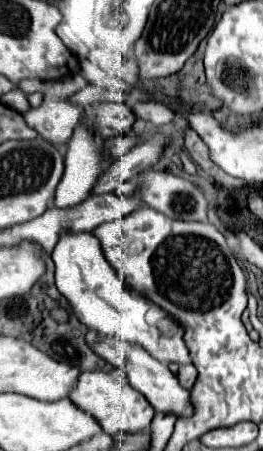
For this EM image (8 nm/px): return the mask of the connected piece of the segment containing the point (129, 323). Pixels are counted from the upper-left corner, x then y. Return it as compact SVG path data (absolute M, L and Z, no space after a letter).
M63 232L55 250L51 252L51 258L57 266L57 290L67 298L71 312L89 330L95 330L101 336L121 338L133 346L141 346L163 364L193 362L183 340L183 326L177 326L173 320L169 320L165 324L169 326L169 330L161 332L157 328L157 322L165 320L165 312L149 302L149 298L143 298L131 286L121 282L121 278L117 278L117 272L105 258L101 244L91 232Z

